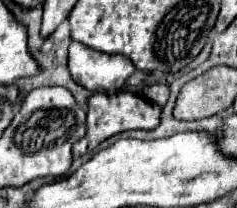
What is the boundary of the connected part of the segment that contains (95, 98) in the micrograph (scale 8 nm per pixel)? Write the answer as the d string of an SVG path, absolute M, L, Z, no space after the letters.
M121 90L115 94L93 94L89 98L89 110L87 110L87 134L83 136L81 142L73 144L73 156L79 158L91 150L95 150L103 140L125 132L125 130L153 130L159 126L159 116L161 116L161 108L157 104L151 104L149 100L145 100L139 94L133 94L129 90Z

